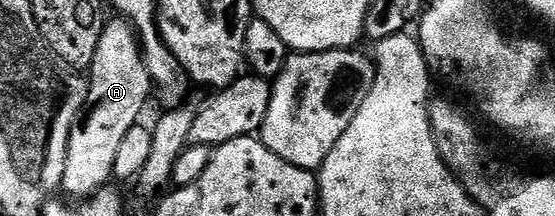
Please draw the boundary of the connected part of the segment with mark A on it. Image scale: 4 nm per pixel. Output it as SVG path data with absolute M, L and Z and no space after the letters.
M112 16L104 23L104 31L102 32L102 40L98 40L98 52L94 52L94 60L90 67L90 77L88 78L88 101L86 109L81 113L76 126L72 130L70 136L70 148L66 148L66 172L62 176L62 184L60 190L63 193L68 193L67 197L72 200L87 200L96 194L99 190L105 189L109 185L108 181L113 181L114 175L112 169L114 168L114 160L118 156L118 147L122 144L122 140L126 137L126 132L130 132L130 128L134 128L141 121L140 113L144 110L144 105L148 102L148 97L154 94L154 87L152 85L152 77L150 72L146 72L146 64L140 60L140 40L134 36L131 22L125 22L119 16Z

